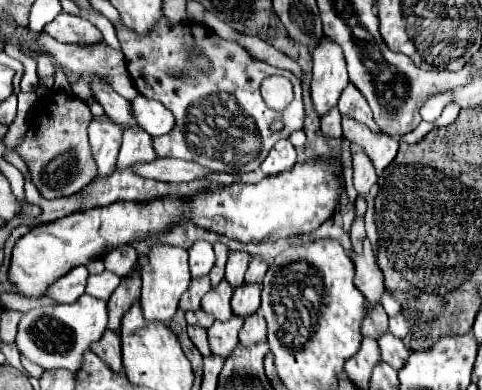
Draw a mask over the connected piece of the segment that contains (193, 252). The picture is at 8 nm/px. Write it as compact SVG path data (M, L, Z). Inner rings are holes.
M196 241L190 249L190 273L192 277L204 277L210 273L210 269L216 263L216 255L212 251L212 245L206 241Z

